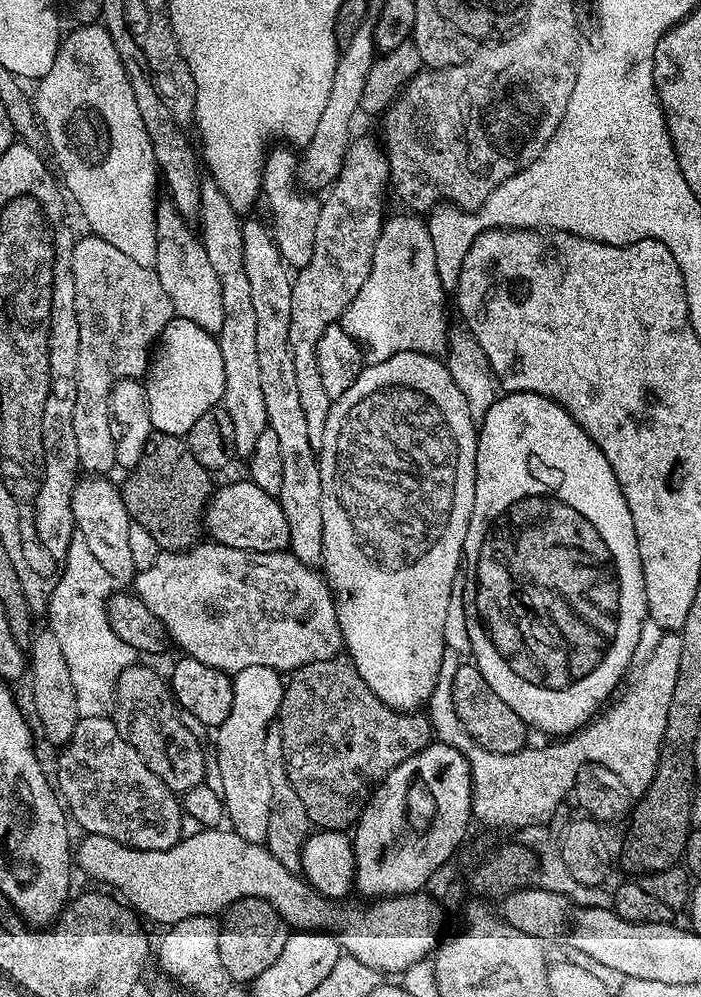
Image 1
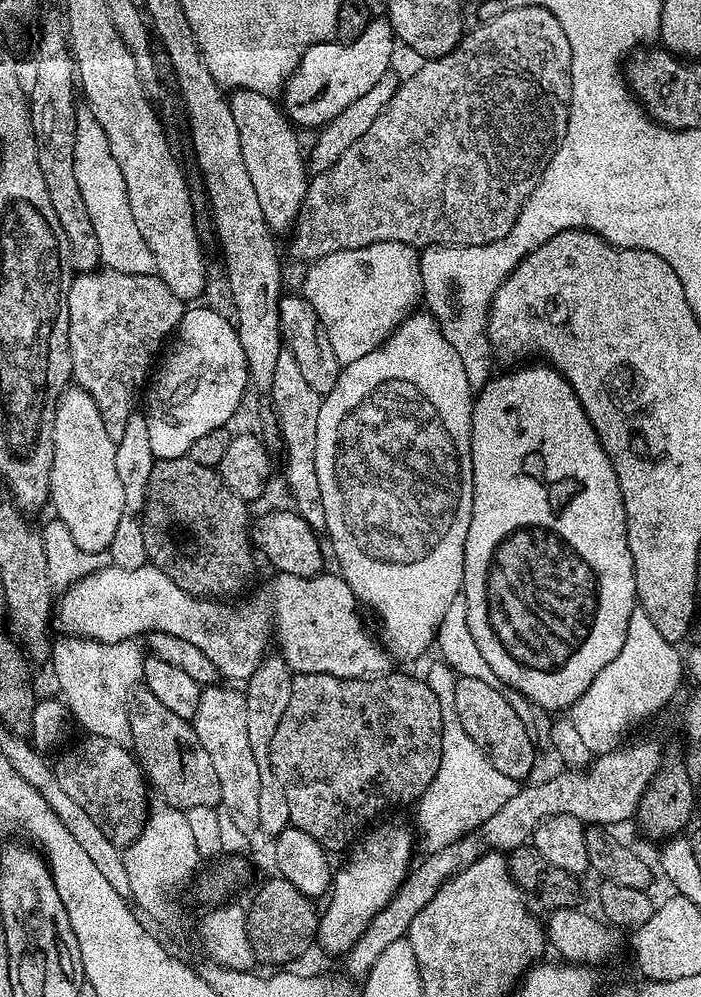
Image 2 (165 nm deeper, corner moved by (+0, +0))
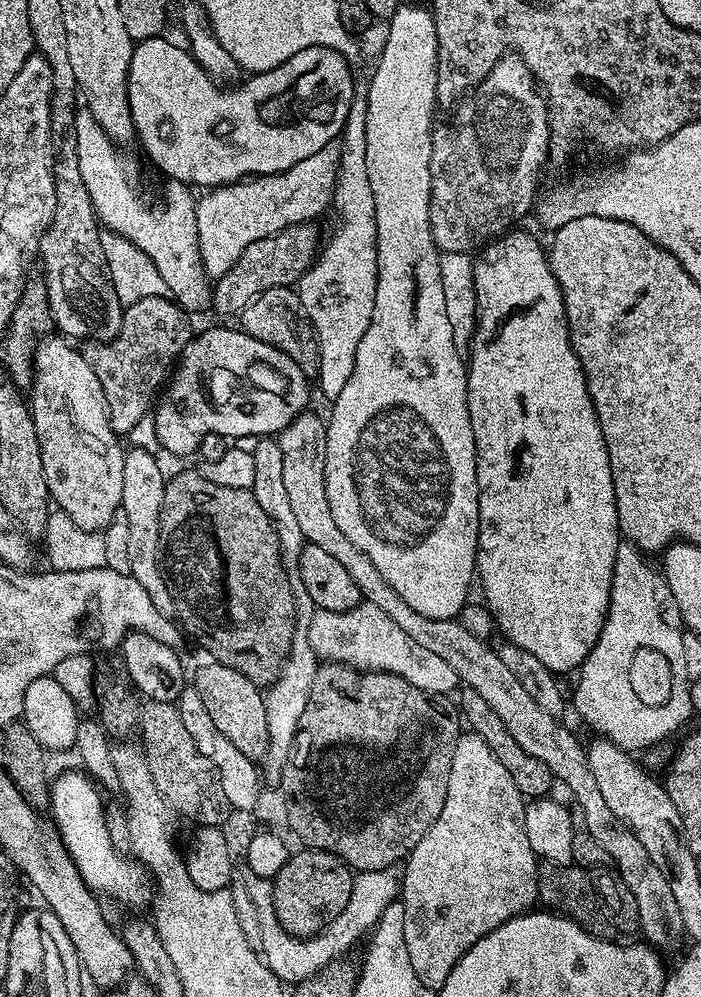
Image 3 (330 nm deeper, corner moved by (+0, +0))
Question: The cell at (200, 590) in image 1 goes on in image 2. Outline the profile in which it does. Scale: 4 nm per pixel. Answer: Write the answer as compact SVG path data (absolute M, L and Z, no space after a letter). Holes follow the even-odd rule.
M151 563L142 565L138 570L122 570L121 568L113 568L111 566L100 568L97 572L92 572L86 578L82 578L78 582L74 582L69 588L63 589L61 598L54 608L54 624L61 629L61 633L69 636L83 636L90 640L97 640L98 642L118 642L119 640L131 640L133 638L143 637L149 632L165 632L166 634L178 634L178 638L186 638L190 642L194 642L194 646L198 646L198 650L202 650L202 654L206 654L206 658L210 658L210 662L214 662L217 673L221 677L229 676L229 681L232 682L246 682L254 674L254 670L258 670L260 661L264 659L268 648L268 635L271 634L272 628L276 631L276 640L280 643L278 648L279 655L283 656L288 667L292 669L293 673L299 674L305 672L306 674L334 674L334 678L354 678L355 680L362 680L369 676L378 676L381 674L388 674L393 671L392 663L393 657L386 651L383 643L375 644L372 641L372 636L368 633L368 628L364 625L364 620L360 617L362 611L361 605L358 603L356 596L350 590L350 586L346 586L346 582L339 576L339 574L330 574L331 571L325 570L319 576L295 576L294 574L286 574L281 572L273 575L272 585L269 588L260 588L252 597L249 598L245 604L240 604L235 608L232 604L224 604L223 599L220 598L201 598L199 596L192 596L186 590L182 590L174 582L170 582L170 578L166 578L166 574L162 574L162 570L152 567Z

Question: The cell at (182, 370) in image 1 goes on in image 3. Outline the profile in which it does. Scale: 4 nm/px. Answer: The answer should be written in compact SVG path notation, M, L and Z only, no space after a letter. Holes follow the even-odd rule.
M236 326L197 331L185 346L167 381L166 391L155 405L155 443L176 456L188 456L195 448L199 449L203 445L206 436L259 438L279 434L299 412L309 407L308 380L300 369L300 362L297 357L287 356L282 350L254 338Z

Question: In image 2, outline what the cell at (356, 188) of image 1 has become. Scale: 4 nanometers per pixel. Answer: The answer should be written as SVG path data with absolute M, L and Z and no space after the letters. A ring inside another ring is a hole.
M283 350L278 354L274 365L274 376L270 387L272 404L276 407L274 419L282 441L282 448L288 451L288 465L284 468L284 480L288 483L288 492L292 495L294 511L312 528L323 530L326 518L318 490L318 470L314 462L316 453L316 435L318 434L318 410L321 393L315 392L306 378L302 378L302 369L294 362L294 354Z

